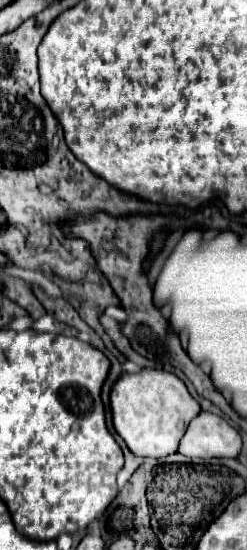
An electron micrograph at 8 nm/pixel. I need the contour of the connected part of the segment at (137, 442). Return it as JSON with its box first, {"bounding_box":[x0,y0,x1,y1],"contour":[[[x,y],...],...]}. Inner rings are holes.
{"bounding_box":[110,368,200,458],"contour":[[[142,368],[140,372],[120,374],[120,378],[114,382],[110,390],[110,408],[112,408],[114,428],[120,434],[120,438],[124,438],[130,452],[134,452],[136,456],[150,456],[150,458],[162,458],[176,452],[178,442],[184,436],[190,420],[200,412],[198,402],[190,396],[184,382],[176,374],[170,374],[166,370],[156,370],[156,368]]]}

